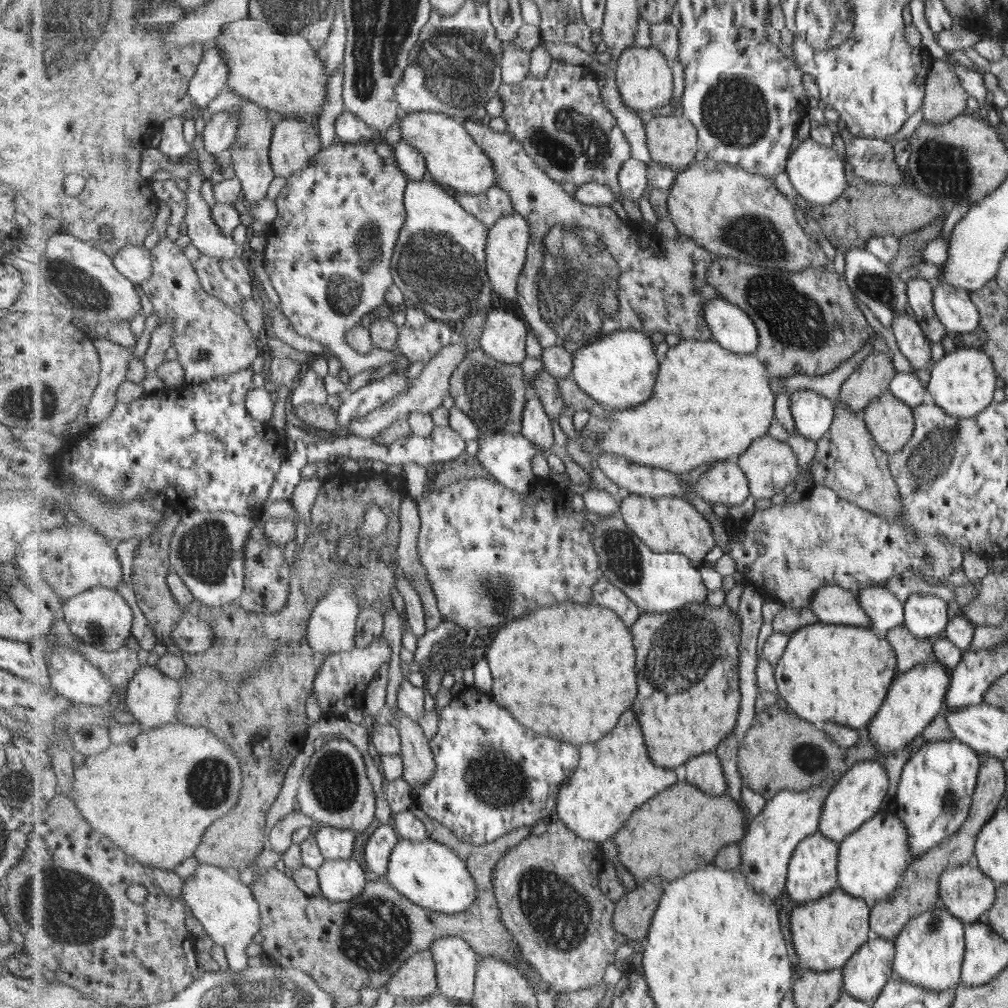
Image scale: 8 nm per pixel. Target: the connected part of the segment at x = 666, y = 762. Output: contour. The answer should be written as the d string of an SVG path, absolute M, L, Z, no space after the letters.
M707 600L689 603L669 613L643 613L631 629L639 672L638 697L633 710L641 714L640 723L653 762L657 766L674 769L683 766L691 757L715 751L735 730L740 717L740 614L735 614L727 604L716 607Z

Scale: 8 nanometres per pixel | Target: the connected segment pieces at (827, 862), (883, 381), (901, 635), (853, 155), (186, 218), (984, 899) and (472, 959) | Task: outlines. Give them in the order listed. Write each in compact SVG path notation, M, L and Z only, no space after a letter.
M818 831L809 838L805 838L799 846L789 865L788 882L786 891L792 900L803 904L816 901L818 898L831 894L839 888L838 863L840 854L840 843L825 838L825 834Z
M873 352L843 383L838 401L847 405L847 409L853 413L864 416L868 405L888 390L889 381L895 374L889 356Z
M902 624L890 628L885 635L885 640L897 655L897 670L899 673L912 669L915 665L937 661L933 658L931 646L925 640L919 640L911 634Z
M847 128L839 134L844 145L844 159L852 167L852 172L861 180L882 185L903 185L901 182L901 166L897 165L897 154L893 154L893 143L881 139L858 137L853 135Z
M199 174L190 178L185 190L187 209L183 210L183 222L188 224L187 235L191 243L202 254L221 259L245 258L247 246L235 244L231 236L225 236L216 225L212 214L213 205L207 204L201 196L201 179Z
M975 860L973 864L965 863L965 866L955 866L945 870L944 874L941 874L939 894L945 910L965 924L974 923L977 918L981 918L983 912L991 909L991 904L994 904L993 882L979 870L978 866L975 866Z
M446 935L432 948L437 966L439 992L470 1003L476 989L476 972L482 959L472 946L459 936Z

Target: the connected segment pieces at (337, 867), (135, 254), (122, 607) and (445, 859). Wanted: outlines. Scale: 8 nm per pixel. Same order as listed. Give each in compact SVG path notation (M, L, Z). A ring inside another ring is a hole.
M326 860L318 870L324 901L343 902L361 896L368 886L365 870L357 860Z
M129 245L114 256L114 265L131 282L140 285L153 274L152 251L143 245Z
M93 587L81 596L75 596L79 598L79 606L75 606L77 616L85 614L87 618L83 618L83 622L93 620L93 626L97 626L97 629L93 629L93 634L97 631L97 636L103 638L103 641L87 643L105 650L119 650L124 647L135 622L129 602L117 589L107 587Z
M401 838L393 850L385 879L407 899L441 913L465 912L477 899L477 883L465 861L449 846L431 839L411 842Z

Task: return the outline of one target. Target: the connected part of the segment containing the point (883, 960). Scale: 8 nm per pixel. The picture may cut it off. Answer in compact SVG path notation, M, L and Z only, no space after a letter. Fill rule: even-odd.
M874 936L843 966L844 993L875 1004L877 995L893 977L895 947L891 941Z

